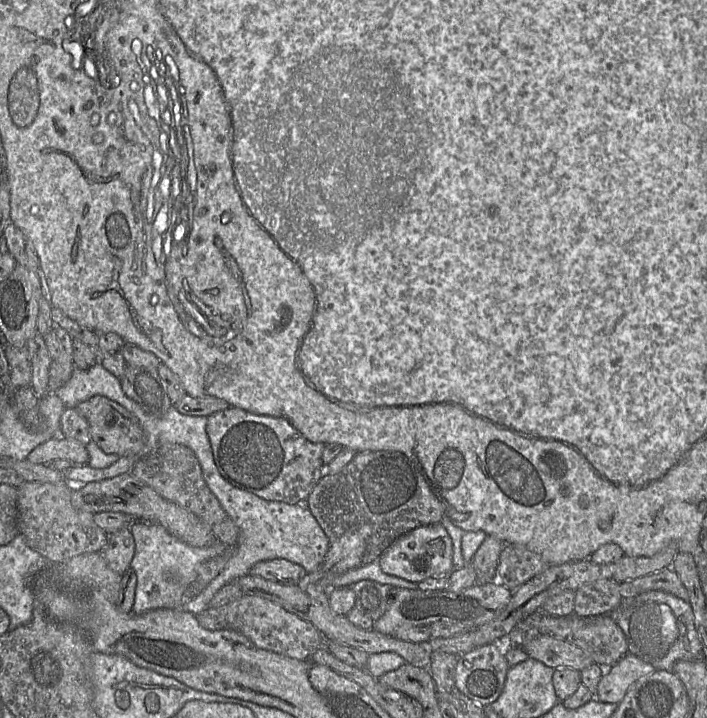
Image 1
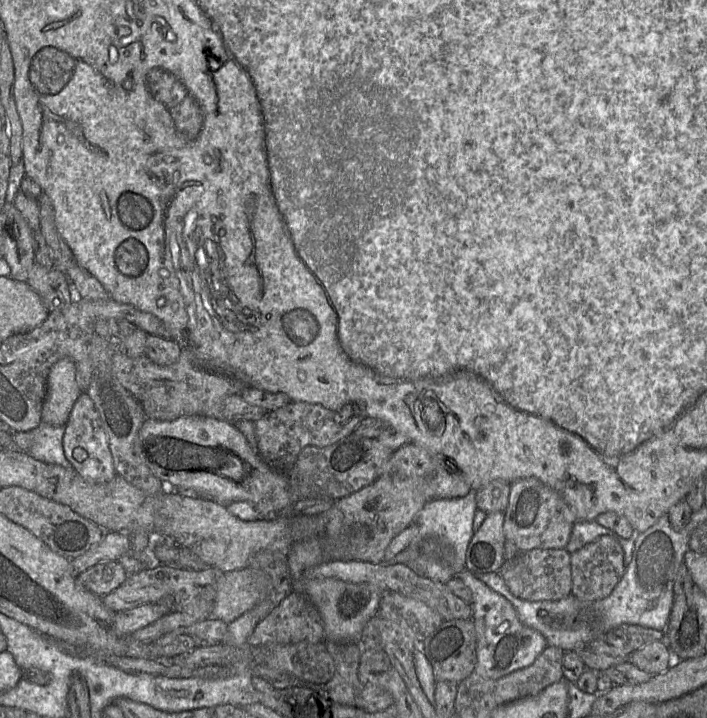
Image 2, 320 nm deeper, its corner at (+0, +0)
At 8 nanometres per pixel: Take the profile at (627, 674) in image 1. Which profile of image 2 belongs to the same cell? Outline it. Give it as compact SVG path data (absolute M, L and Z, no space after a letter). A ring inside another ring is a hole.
M664 639L651 642L630 654L629 662L656 676L670 669L670 650Z

